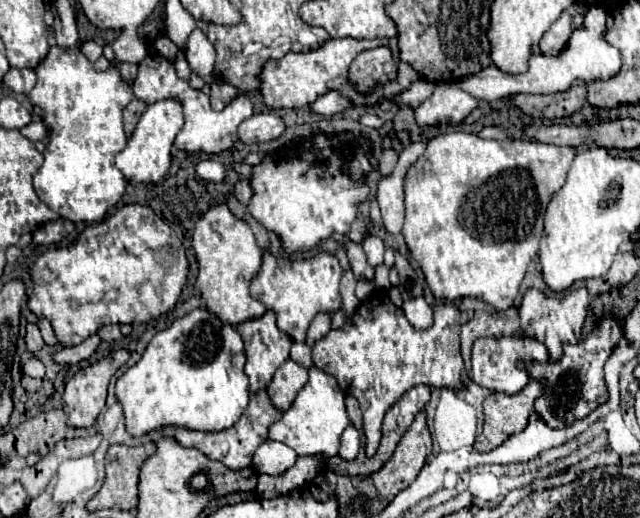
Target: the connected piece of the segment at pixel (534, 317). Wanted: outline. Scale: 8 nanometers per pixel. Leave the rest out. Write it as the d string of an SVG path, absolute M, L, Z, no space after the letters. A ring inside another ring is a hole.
M585 288L569 290L559 296L545 296L539 290L527 290L523 296L519 316L521 316L521 330L527 338L539 340L547 346L549 350L549 360L557 362L563 354L563 344L575 344L581 338L581 328L587 316L587 306L589 306L589 294Z

